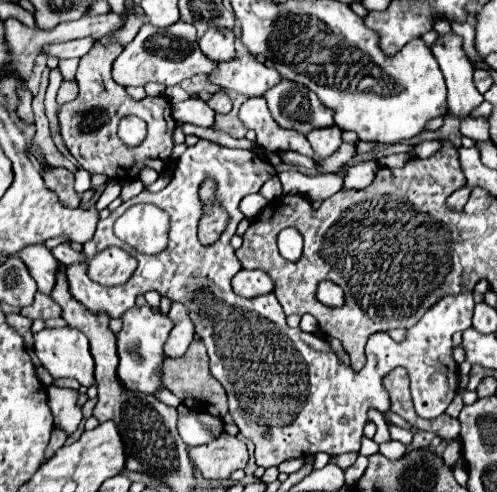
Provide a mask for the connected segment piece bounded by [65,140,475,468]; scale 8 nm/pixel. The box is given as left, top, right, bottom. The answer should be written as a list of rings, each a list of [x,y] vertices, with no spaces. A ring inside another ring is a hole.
[[[199,140],[179,156],[173,180],[165,190],[143,190],[139,196],[123,202],[107,220],[97,224],[93,240],[85,242],[81,250],[85,258],[111,246],[125,250],[127,246],[113,234],[113,224],[127,208],[139,202],[149,202],[171,216],[169,244],[163,252],[145,256],[131,250],[129,254],[137,260],[137,268],[121,286],[101,286],[93,282],[87,276],[85,262],[69,264],[65,270],[71,296],[93,314],[103,312],[109,318],[121,318],[135,306],[137,296],[149,290],[157,290],[161,296],[185,304],[189,318],[195,324],[195,334],[207,346],[211,374],[221,382],[229,396],[229,414],[239,426],[239,432],[255,444],[255,462],[263,468],[279,466],[291,458],[313,456],[317,452],[357,452],[369,409],[377,408],[383,414],[389,410],[389,396],[381,378],[395,366],[407,368],[417,414],[422,418],[437,418],[443,414],[459,384],[459,366],[451,358],[451,336],[457,330],[467,330],[471,326],[475,306],[471,292],[445,296],[445,300],[439,300],[429,312],[425,312],[417,326],[407,330],[403,342],[395,342],[387,332],[369,336],[365,346],[365,368],[359,372],[347,368],[337,360],[327,340],[299,328],[291,330],[285,312],[273,294],[241,298],[231,290],[231,278],[241,270],[235,250],[229,244],[237,224],[245,218],[239,210],[239,202],[247,194],[259,192],[273,174],[273,166],[251,150],[237,150]],[[207,178],[215,182],[215,202],[229,214],[229,224],[217,242],[203,246],[197,238],[197,226],[205,214],[199,190]],[[265,432],[271,434],[271,440],[263,438]]]

